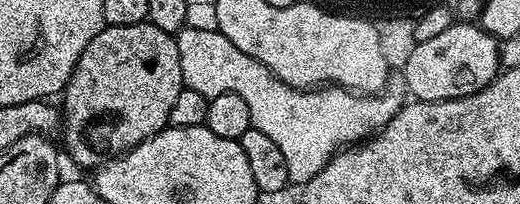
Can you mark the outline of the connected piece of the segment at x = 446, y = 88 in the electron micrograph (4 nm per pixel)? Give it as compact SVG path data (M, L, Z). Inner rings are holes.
M456 23L441 35L413 46L400 74L411 98L420 101L447 101L478 93L500 72L500 42L478 23Z

